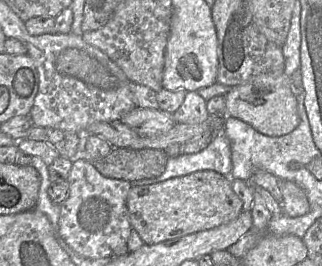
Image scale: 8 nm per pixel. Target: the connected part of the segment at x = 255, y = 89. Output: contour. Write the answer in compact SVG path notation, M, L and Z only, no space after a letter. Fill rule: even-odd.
M259 74L232 87L225 96L226 117L234 117L251 125L267 136L282 136L299 124L298 105L292 90L291 78L282 74Z

